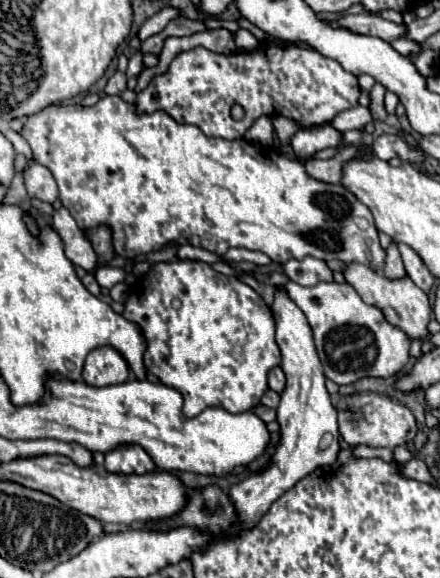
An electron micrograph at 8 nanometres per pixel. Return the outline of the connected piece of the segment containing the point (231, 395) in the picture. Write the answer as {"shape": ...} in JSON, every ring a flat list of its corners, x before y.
{"shape":[[175,260,157,262,147,276,129,292,123,316,143,328,149,346,145,350,145,366,165,386,183,394,183,416,195,418,207,406,219,406,231,414,247,412,259,404,267,392,267,374,281,364,281,352,275,342,275,320,263,298,235,276,213,270,207,262]]}

